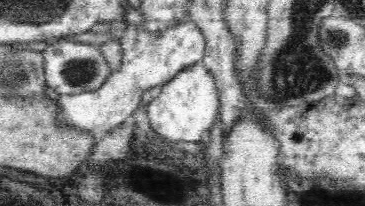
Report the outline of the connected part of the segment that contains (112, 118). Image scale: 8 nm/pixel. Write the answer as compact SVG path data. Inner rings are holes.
M194 21L166 27L157 35L142 27L127 26L119 39L122 46L121 65L111 73L106 82L95 91L72 95L58 95L60 122L78 129L92 131L94 128L110 131L122 125L128 116L138 108L142 93L153 86L163 85L172 80L184 68L190 68L204 58L204 35Z

